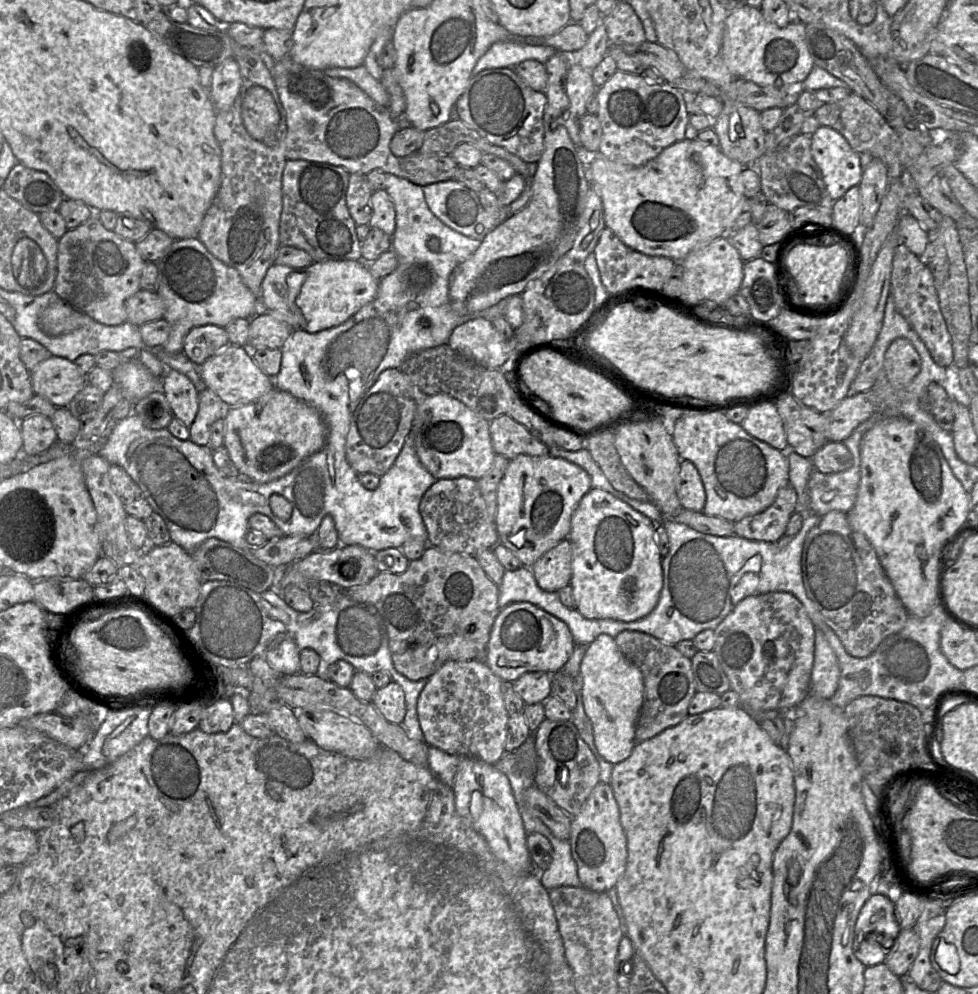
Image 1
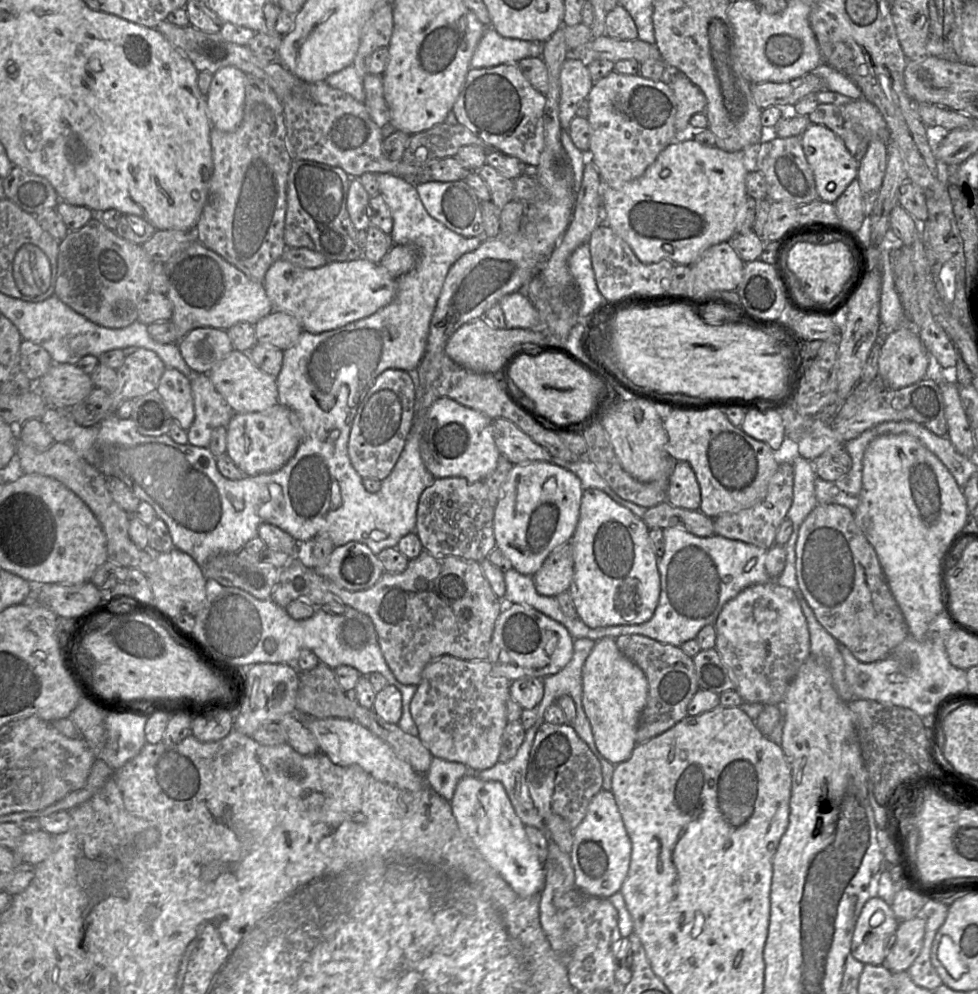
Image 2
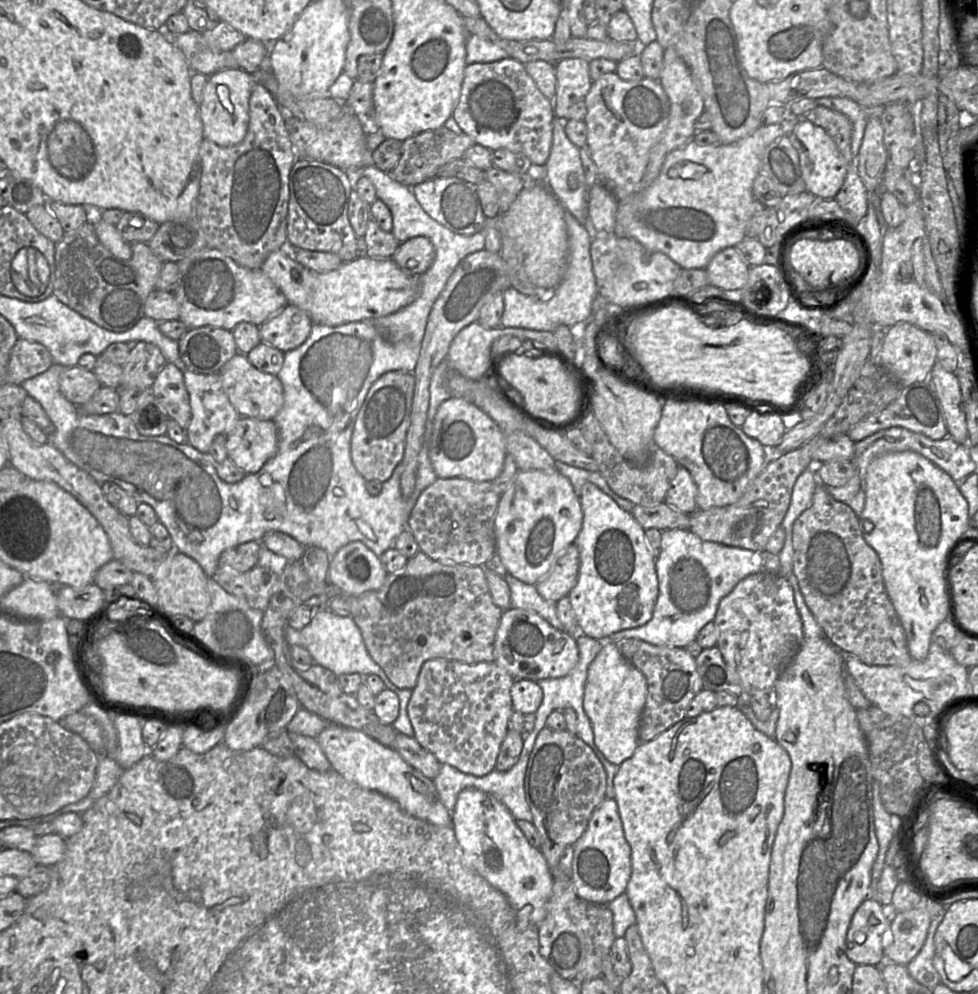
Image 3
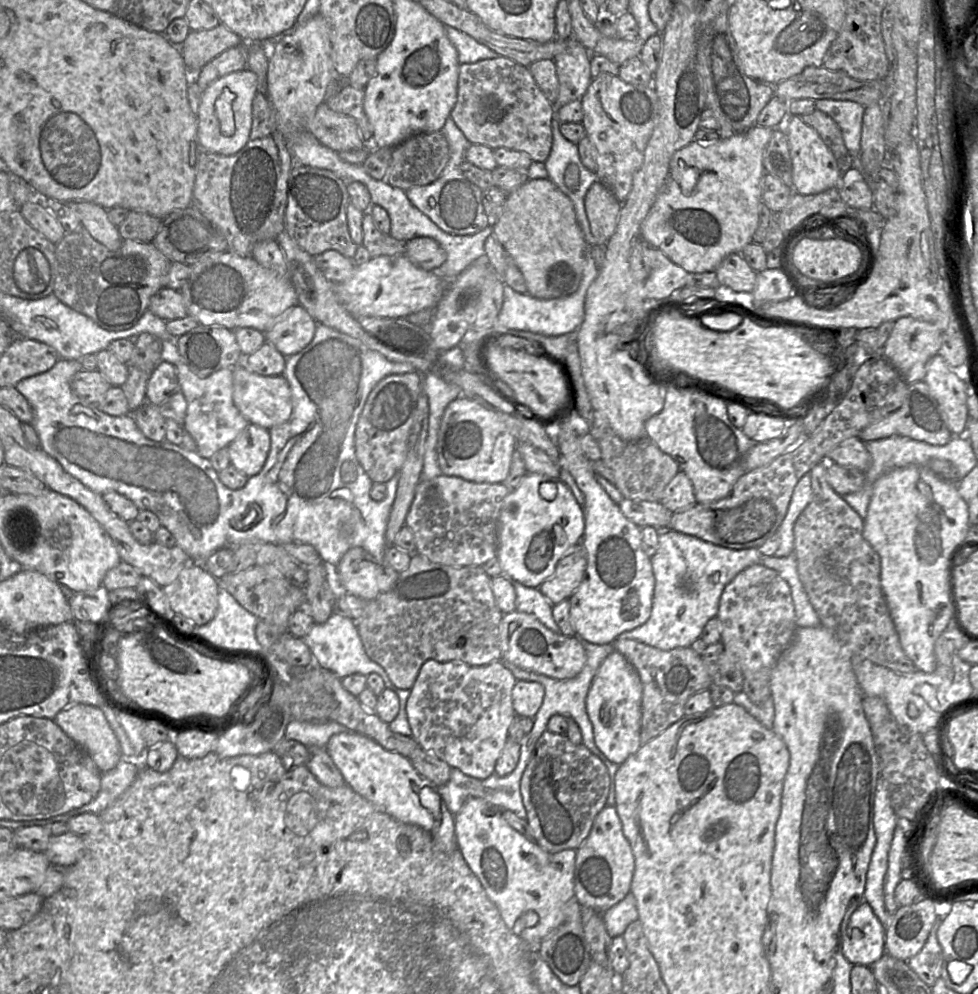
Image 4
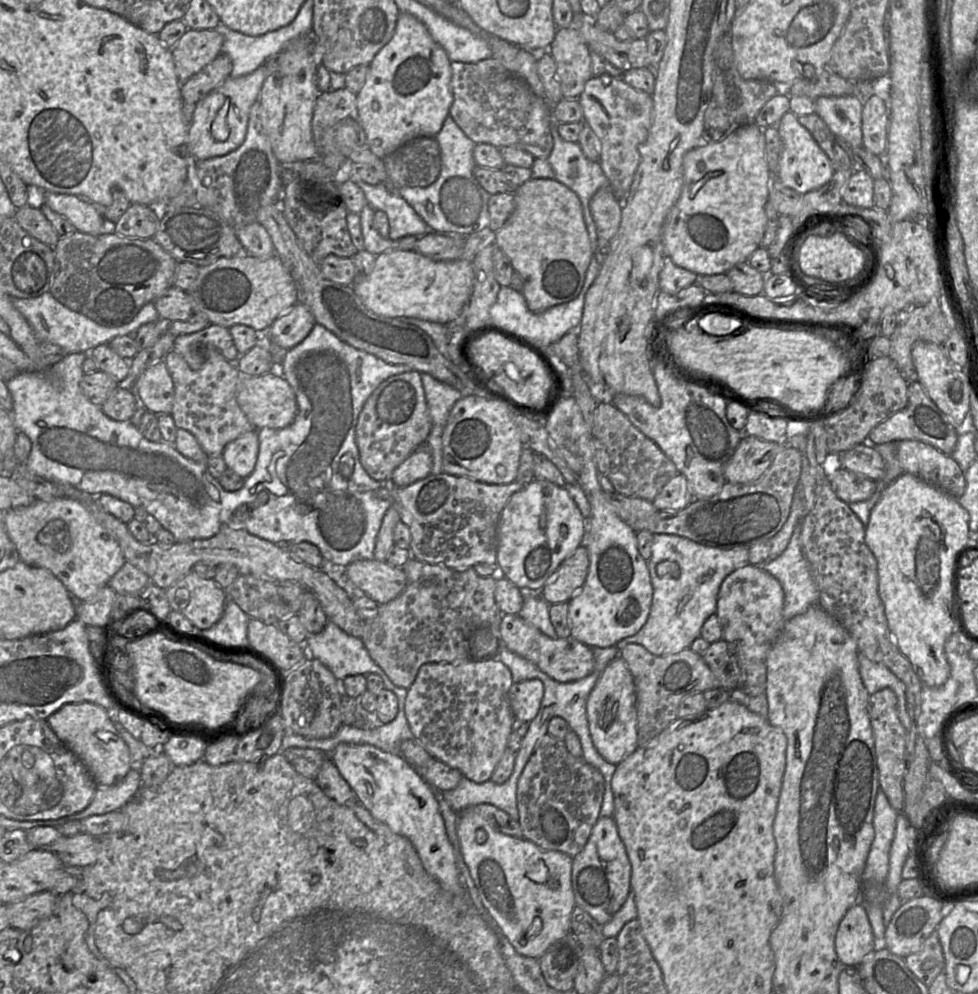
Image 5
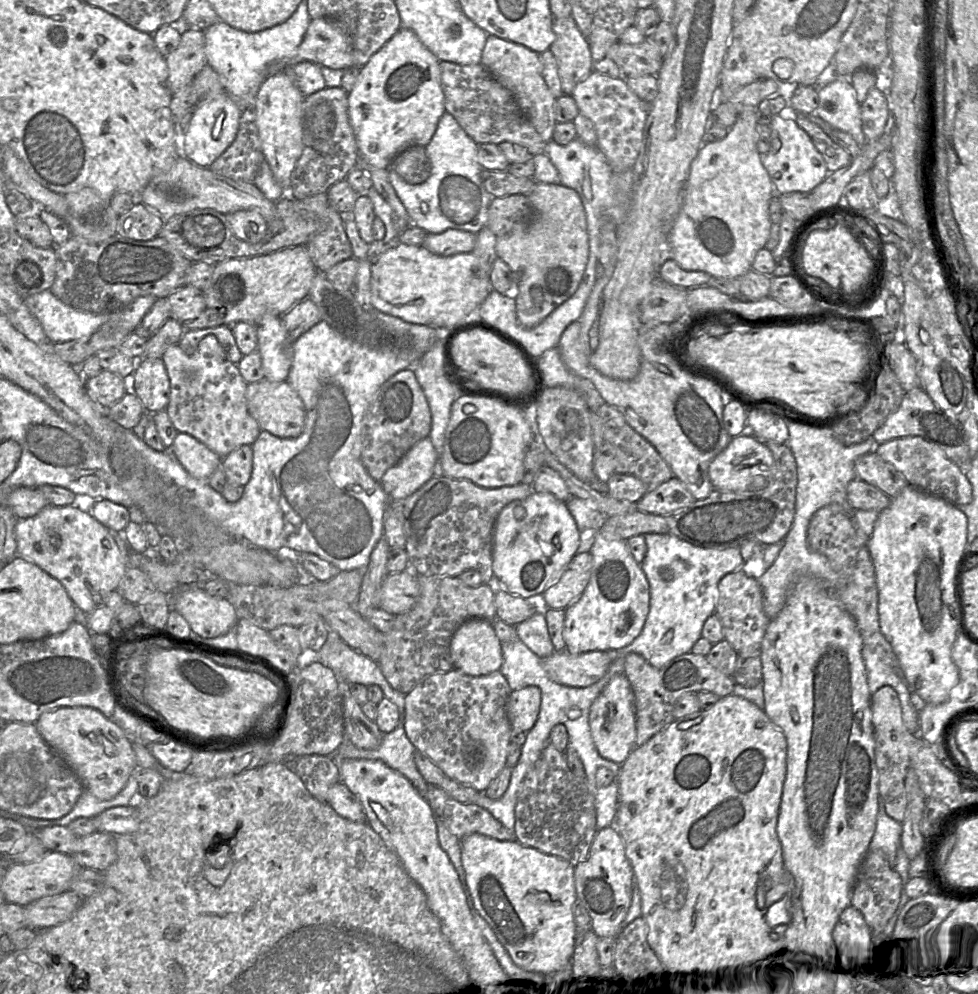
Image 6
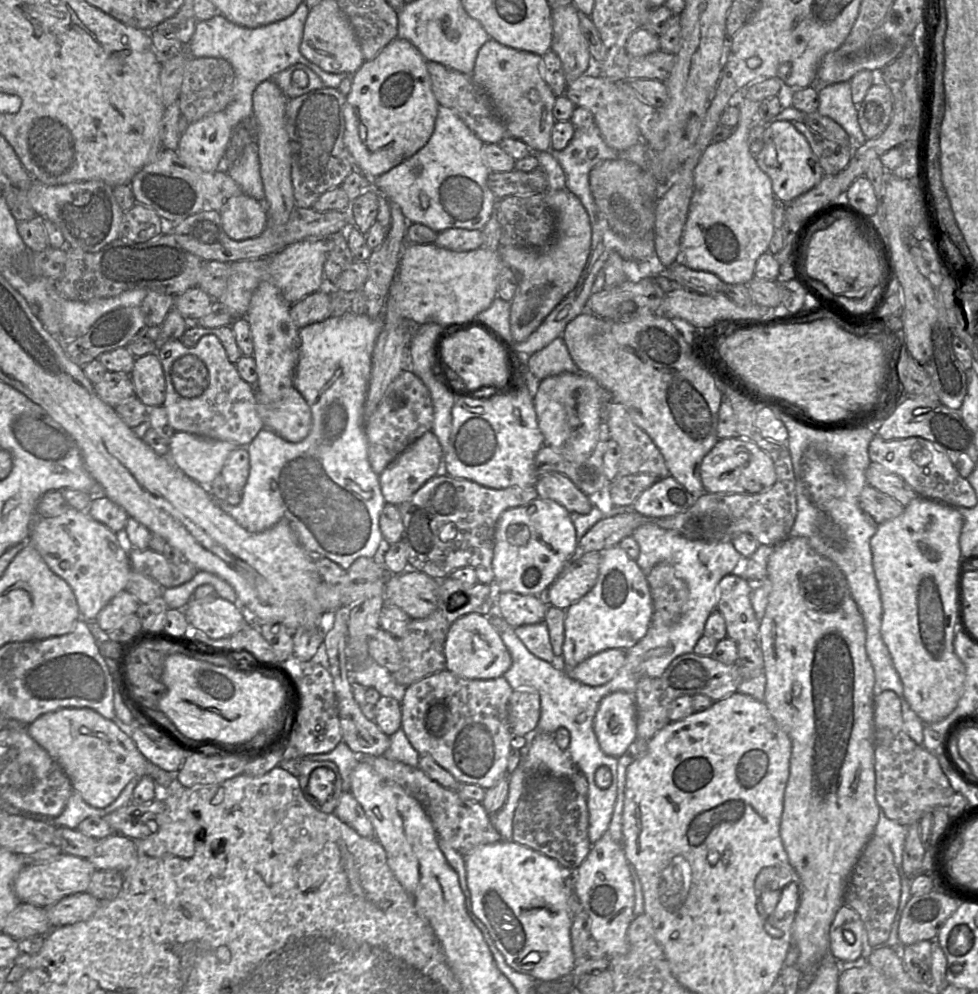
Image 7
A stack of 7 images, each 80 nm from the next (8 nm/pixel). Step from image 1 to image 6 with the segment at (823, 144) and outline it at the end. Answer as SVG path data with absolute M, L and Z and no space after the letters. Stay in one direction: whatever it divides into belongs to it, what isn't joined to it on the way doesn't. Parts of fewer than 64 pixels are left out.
M789 109L774 116L769 126L770 149L761 155L761 160L773 182L774 193L779 195L791 192L809 193L829 174L823 156L814 146L810 136L798 126Z

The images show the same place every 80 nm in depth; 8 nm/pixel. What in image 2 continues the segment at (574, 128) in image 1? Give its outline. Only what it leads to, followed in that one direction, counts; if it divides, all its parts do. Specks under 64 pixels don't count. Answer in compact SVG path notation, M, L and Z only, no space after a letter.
M568 57L561 68L560 84L559 119L561 128L568 130L578 103L587 98L594 82L584 61Z

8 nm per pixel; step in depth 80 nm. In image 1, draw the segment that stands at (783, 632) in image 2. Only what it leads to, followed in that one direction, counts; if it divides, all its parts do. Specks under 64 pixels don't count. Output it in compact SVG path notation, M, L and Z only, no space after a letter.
M769 592L760 595L748 596L742 599L734 609L719 623L714 630L715 644L713 651L718 657L727 678L731 690L735 691L740 699L740 706L747 712L760 712L765 710L790 710L800 704L810 695L810 680L814 661L815 627L806 614L801 602L789 592Z

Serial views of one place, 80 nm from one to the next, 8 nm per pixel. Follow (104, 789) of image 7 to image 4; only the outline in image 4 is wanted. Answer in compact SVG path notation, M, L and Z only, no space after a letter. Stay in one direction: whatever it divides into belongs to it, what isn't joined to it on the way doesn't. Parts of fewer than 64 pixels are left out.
M86 704L69 706L53 720L89 754L102 773L112 770L122 760L119 741L100 708Z

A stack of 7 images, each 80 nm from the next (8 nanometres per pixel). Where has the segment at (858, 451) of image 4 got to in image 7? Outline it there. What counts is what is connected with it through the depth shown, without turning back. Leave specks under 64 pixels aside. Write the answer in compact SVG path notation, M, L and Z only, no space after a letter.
M870 463L865 472L867 484L895 499L903 507L918 494L898 475L883 469L877 463Z

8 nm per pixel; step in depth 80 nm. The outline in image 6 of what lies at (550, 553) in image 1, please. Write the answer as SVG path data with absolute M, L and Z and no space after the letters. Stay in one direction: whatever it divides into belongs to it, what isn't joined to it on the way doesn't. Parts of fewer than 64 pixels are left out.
M578 551L553 584L542 593L548 608L566 609L586 589L592 572L590 551Z

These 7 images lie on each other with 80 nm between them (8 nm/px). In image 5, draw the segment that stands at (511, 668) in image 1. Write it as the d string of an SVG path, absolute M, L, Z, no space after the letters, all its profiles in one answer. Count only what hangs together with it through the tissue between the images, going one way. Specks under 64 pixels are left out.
M503 615L499 627L502 646L534 663L542 672L557 682L567 683L590 675L595 667L593 649L572 637L550 638L517 615Z

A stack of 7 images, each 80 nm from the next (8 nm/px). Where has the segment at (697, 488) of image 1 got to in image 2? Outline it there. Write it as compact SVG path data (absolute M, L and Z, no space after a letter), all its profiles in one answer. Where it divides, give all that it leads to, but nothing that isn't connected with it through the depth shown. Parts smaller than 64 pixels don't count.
M686 461L674 462L669 479L667 502L674 507L699 510L701 491L691 465Z

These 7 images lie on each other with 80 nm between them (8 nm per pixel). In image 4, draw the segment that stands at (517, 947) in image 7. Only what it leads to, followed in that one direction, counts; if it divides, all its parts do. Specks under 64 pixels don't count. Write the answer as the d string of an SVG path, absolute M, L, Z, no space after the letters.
M478 797L468 798L460 811L454 815L455 835L458 849L461 851L467 865L478 878L490 900L498 908L502 919L510 930L525 913L534 912L537 920L529 916L525 928L519 936L529 945L540 945L542 939L564 921L563 907L575 896L574 868L576 850L562 850L549 853L543 850L535 841L528 839L513 829L502 817L499 807Z

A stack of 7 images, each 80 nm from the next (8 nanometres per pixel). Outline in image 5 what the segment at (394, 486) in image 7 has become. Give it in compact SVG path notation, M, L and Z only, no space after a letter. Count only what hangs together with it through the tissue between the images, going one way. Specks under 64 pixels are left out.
M424 444L393 471L390 481L396 487L406 487L428 477L431 469L432 455Z

